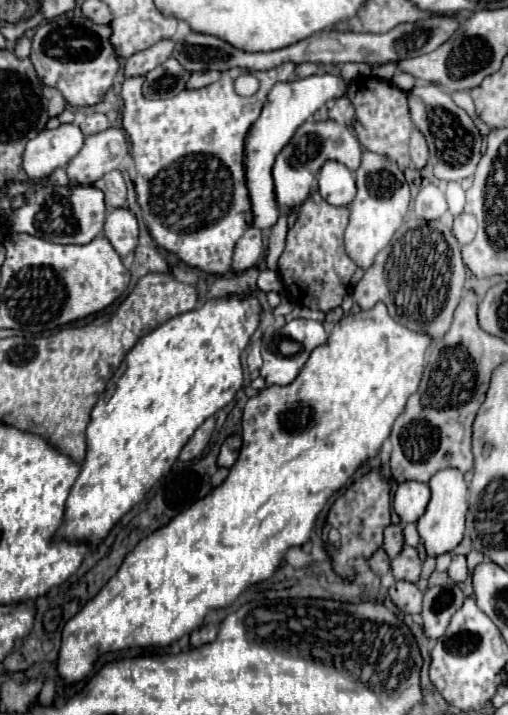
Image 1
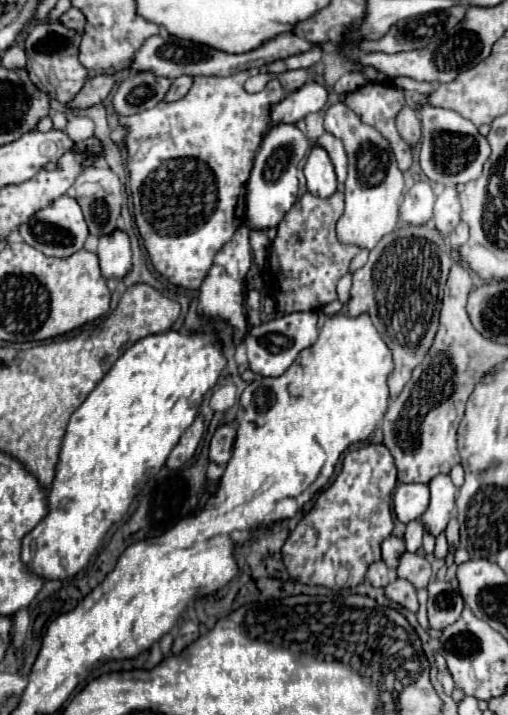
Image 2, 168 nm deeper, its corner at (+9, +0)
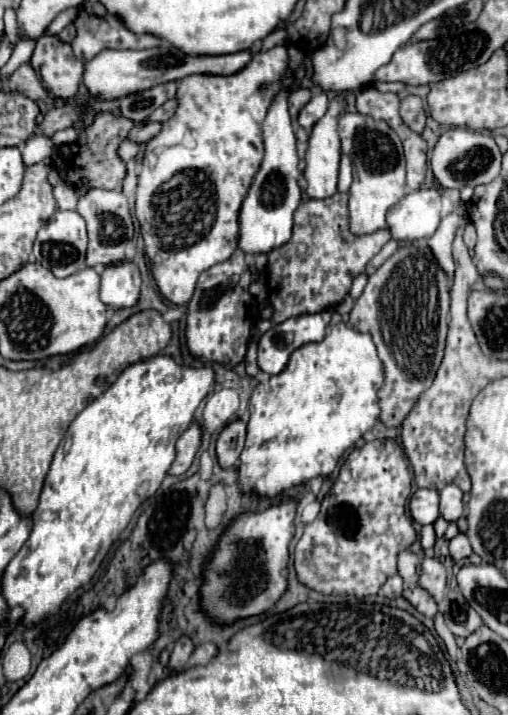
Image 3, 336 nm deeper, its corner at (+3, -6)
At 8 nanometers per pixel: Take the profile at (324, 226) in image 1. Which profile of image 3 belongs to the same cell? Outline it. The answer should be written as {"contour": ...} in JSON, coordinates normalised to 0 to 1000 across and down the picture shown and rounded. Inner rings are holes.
{"contour":[[[659,270],[644,278],[604,278],[581,295],[581,317],[577,331],[549,348],[530,354],[526,365],[526,401],[530,401],[530,424],[537,429],[533,452],[557,452],[569,443],[585,443],[593,438],[628,438],[640,432],[656,432],[675,415],[687,410],[695,387],[719,379],[719,371],[734,357],[770,334],[762,320],[746,320],[746,326],[726,326],[722,331],[699,331],[687,320],[683,303],[683,270]]]}

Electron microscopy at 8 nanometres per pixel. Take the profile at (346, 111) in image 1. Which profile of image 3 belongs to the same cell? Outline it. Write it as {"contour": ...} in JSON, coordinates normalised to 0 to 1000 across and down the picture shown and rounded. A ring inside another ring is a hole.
{"contour":[[[675,158],[667,164],[667,189],[671,189],[675,214],[691,217],[695,225],[695,256],[687,264],[691,323],[715,329],[715,326],[734,326],[742,320],[758,320],[762,317],[758,298],[797,273],[797,220],[793,220],[789,194],[758,169],[738,169],[734,164],[722,164],[715,158]]]}

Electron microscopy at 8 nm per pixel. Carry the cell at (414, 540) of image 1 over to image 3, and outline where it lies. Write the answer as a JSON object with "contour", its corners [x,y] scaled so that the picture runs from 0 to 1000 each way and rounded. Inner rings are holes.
{"contour":[[[837,734],[833,740],[829,740],[829,762],[833,762],[833,768],[844,768],[844,765],[852,765],[856,762],[856,757],[860,757],[860,751],[856,751],[856,743],[852,743],[852,734]]]}

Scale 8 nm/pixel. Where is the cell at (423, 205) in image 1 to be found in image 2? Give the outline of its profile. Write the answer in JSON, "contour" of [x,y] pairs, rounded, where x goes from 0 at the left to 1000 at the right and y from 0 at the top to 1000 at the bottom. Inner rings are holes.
{"contour":[[[817,256],[793,276],[789,306],[809,315],[833,315],[852,303],[856,270],[844,256]]]}

